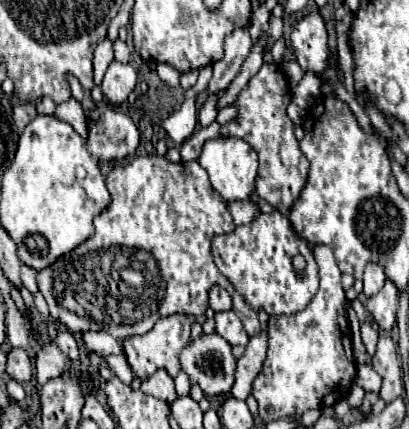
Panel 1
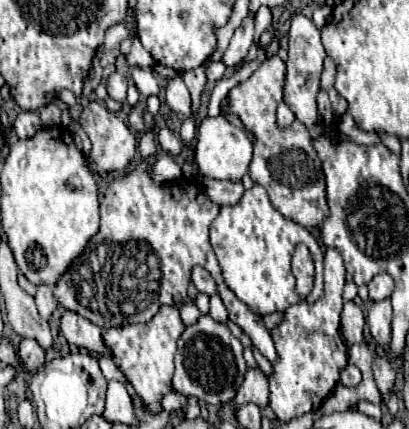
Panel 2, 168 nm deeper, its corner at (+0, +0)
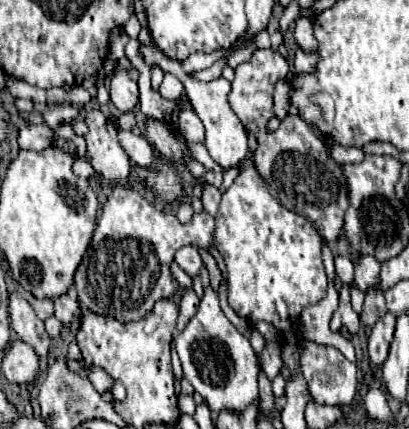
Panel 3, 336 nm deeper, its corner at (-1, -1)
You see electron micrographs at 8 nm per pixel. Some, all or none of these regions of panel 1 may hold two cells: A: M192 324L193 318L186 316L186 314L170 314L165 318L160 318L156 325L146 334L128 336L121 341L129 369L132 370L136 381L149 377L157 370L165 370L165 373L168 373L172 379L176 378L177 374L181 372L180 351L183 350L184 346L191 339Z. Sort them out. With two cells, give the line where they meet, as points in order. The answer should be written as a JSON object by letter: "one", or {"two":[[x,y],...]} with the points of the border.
{"A":"one"}

